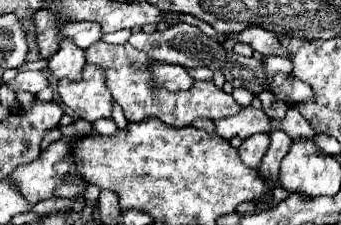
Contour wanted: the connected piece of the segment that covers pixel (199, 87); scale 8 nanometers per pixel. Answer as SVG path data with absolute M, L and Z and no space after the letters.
M99 41L99 43L91 45L89 49L85 49L85 59L87 59L87 63L93 63L105 71L105 83L107 83L113 99L125 111L127 121L131 121L131 123L143 121L145 117L157 117L167 125L187 127L199 117L207 117L207 119L215 121L221 117L235 115L241 109L241 105L235 103L235 99L229 93L225 93L223 89L219 89L213 81L195 81L191 89L177 91L177 93L151 87L151 69L149 69L151 63L149 63L147 55L143 55L143 51L135 51L135 47L131 47L129 43L109 45L109 43Z

